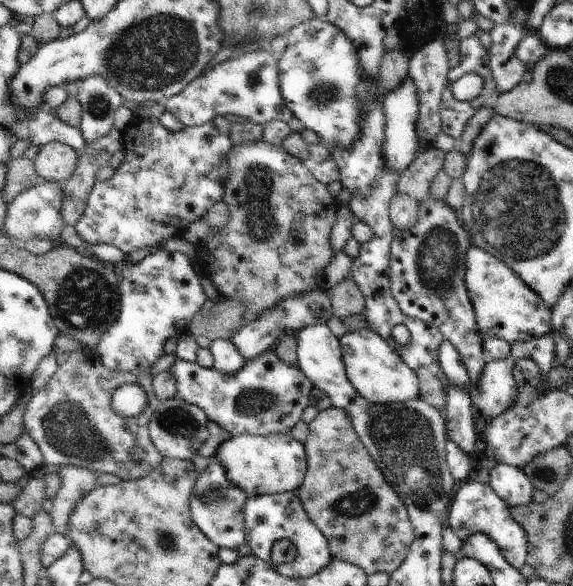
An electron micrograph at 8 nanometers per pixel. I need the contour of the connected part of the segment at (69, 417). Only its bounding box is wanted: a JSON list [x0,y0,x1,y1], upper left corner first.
[23,349,165,482]

